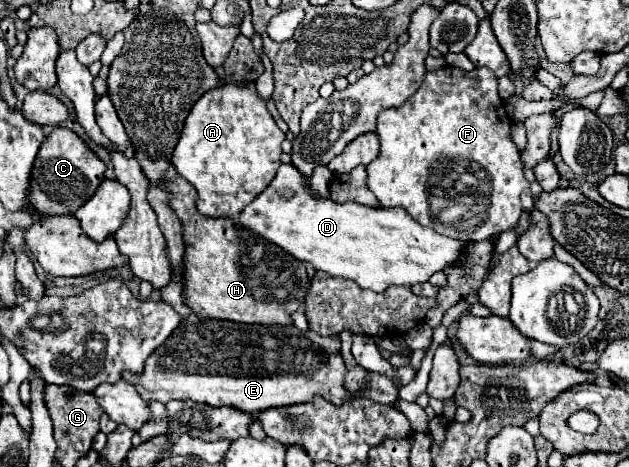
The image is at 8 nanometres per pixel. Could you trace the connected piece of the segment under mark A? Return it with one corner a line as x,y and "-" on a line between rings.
231,83
211,89
201,95
185,119
181,139
173,151
173,167
181,177
185,177
199,193
197,209
209,217
229,217
237,219
247,203
251,203
275,177
281,165
281,143
285,133
277,127
265,101
259,97
255,83

